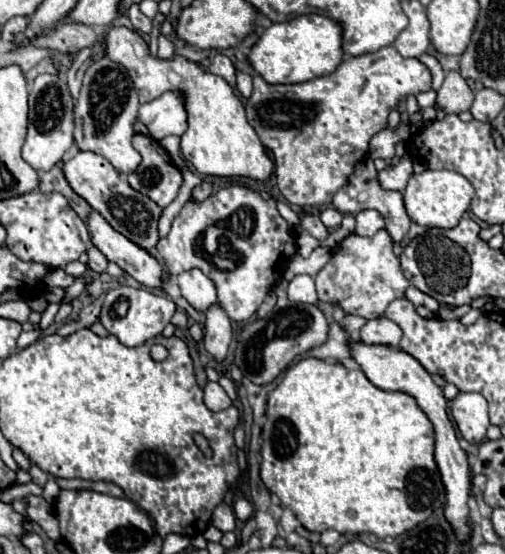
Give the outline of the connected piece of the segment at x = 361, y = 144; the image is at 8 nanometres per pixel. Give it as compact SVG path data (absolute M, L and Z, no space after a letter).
M389 45L389 47L383 47L375 53L367 53L367 55L359 55L359 57L347 57L335 73L331 75L325 75L325 77L317 77L317 79L311 79L311 81L305 81L305 83L297 83L297 85L271 85L267 83L261 75L255 75L253 77L253 93L251 97L247 99L247 105L245 105L245 111L247 111L247 121L249 125L255 129L255 133L259 135L261 143L265 145L267 151L273 153L273 159L275 159L274 175L277 180L277 185L281 195L291 203L291 205L297 205L297 207L319 207L319 205L329 205L333 195L345 185L347 177L353 173L353 167L365 159L365 153L367 153L367 143L369 139L381 131L385 125L387 125L387 115L391 109L397 107L397 103L407 97L407 95L419 95L421 91L429 91L431 89L431 73L429 69L419 61L419 59L405 59L399 55L399 51Z

